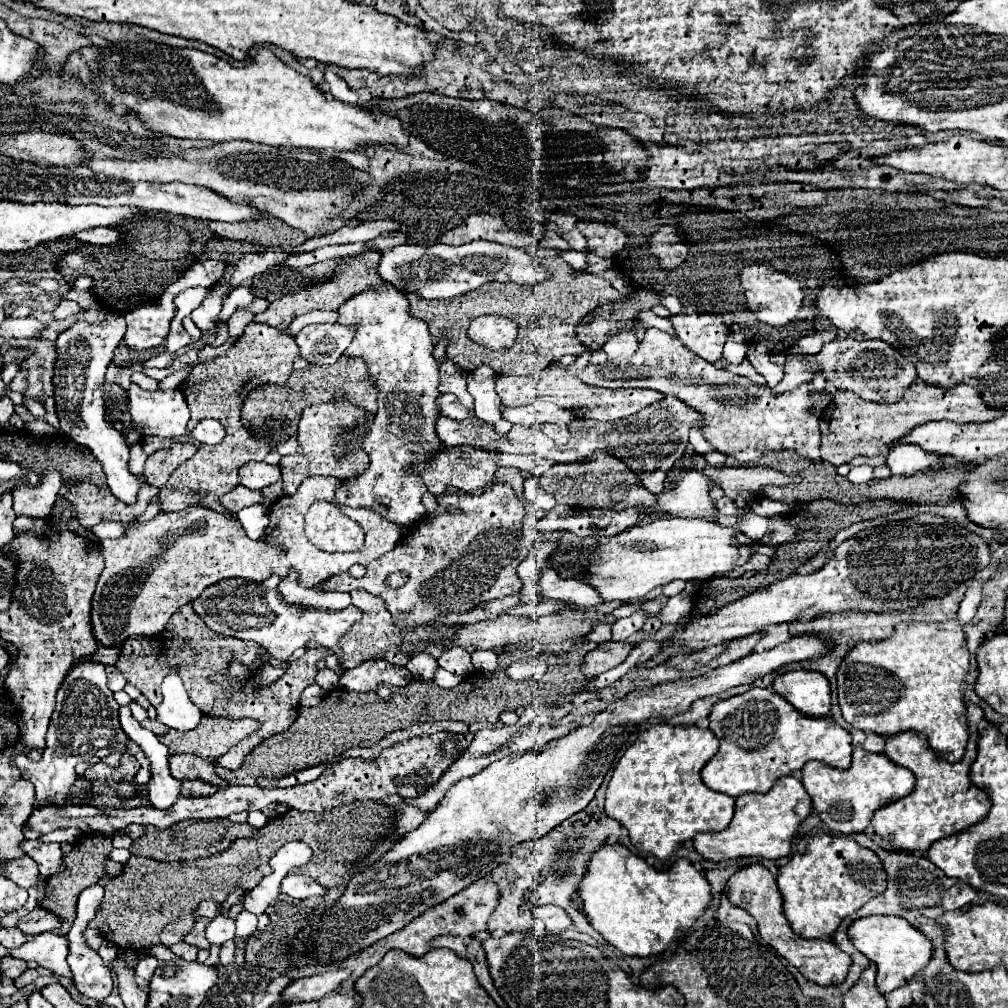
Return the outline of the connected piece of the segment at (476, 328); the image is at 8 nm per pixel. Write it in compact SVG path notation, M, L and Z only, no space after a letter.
M478 316L470 322L468 338L488 350L504 350L514 346L518 326L504 316Z

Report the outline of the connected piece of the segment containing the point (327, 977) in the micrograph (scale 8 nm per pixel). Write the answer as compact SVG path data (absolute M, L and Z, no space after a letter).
M334 968L326 974L318 974L318 976L310 976L310 978L302 978L292 982L284 992L282 992L282 1002L284 1004L294 1004L294 1002L312 1002L312 1000L320 1000L324 994L330 994L336 990L336 986L348 978L348 970L342 968Z

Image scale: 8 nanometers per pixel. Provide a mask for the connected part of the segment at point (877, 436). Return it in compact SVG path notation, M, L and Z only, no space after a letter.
M916 378L894 404L876 404L856 396L854 392L838 390L834 394L834 400L824 408L820 416L822 460L840 466L844 462L850 462L854 456L878 456L878 454L886 456L888 448L896 440L900 440L904 434L908 434L912 428L920 424L934 420L948 420L956 424L990 422L998 418L1002 412L1004 410L988 408L982 396L976 392L976 388L966 384L958 384L956 388L944 390Z

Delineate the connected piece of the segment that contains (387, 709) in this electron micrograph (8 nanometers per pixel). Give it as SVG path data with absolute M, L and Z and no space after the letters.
M500 654L498 662L500 668L490 680L480 674L472 674L460 686L444 690L434 682L422 682L414 678L404 688L390 688L392 696L388 700L378 698L376 692L358 694L344 688L334 688L318 706L300 708L300 716L296 718L296 722L286 732L276 734L264 740L260 746L256 746L256 750L246 756L246 762L238 770L226 770L214 764L216 772L230 784L252 786L258 782L258 778L276 780L296 770L318 766L328 758L340 756L344 750L352 746L372 746L388 732L402 730L412 724L434 720L458 720L464 724L498 722L498 716L502 712L528 706L534 700L530 698L530 682L512 680L504 672L504 668L514 662L514 656Z

